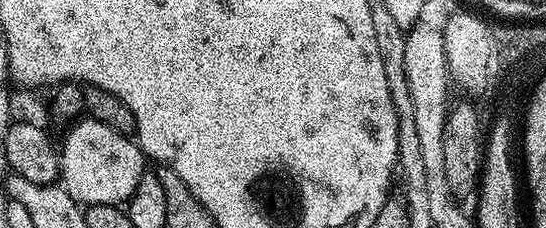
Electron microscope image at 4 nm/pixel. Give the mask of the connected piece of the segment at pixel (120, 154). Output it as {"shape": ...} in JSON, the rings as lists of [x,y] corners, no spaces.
{"shape":[[[78,118],[60,140],[62,170],[60,184],[78,205],[112,204],[122,206],[136,190],[148,160],[141,148],[127,133],[112,130],[104,122],[91,118]]]}

